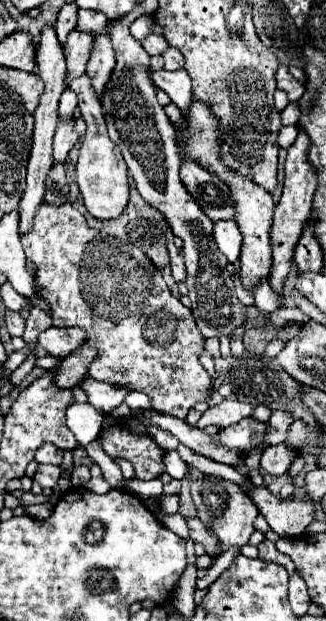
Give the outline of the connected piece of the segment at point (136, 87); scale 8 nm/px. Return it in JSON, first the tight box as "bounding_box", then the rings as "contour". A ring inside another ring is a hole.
{"bounding_box":[102,17,246,337],"contour":[[[124,17],[110,25],[108,37],[116,53],[116,67],[102,97],[102,109],[108,125],[110,139],[120,147],[128,171],[134,177],[138,193],[160,213],[164,213],[174,235],[184,241],[182,253],[186,263],[186,287],[192,301],[192,315],[196,327],[204,337],[224,337],[232,335],[234,323],[244,323],[246,311],[236,297],[234,283],[226,271],[228,259],[216,249],[212,239],[212,219],[204,217],[202,209],[192,201],[178,177],[178,167],[182,157],[174,139],[174,125],[164,113],[162,105],[156,101],[156,91],[150,79],[150,55],[144,47],[130,35],[132,17]]]}

